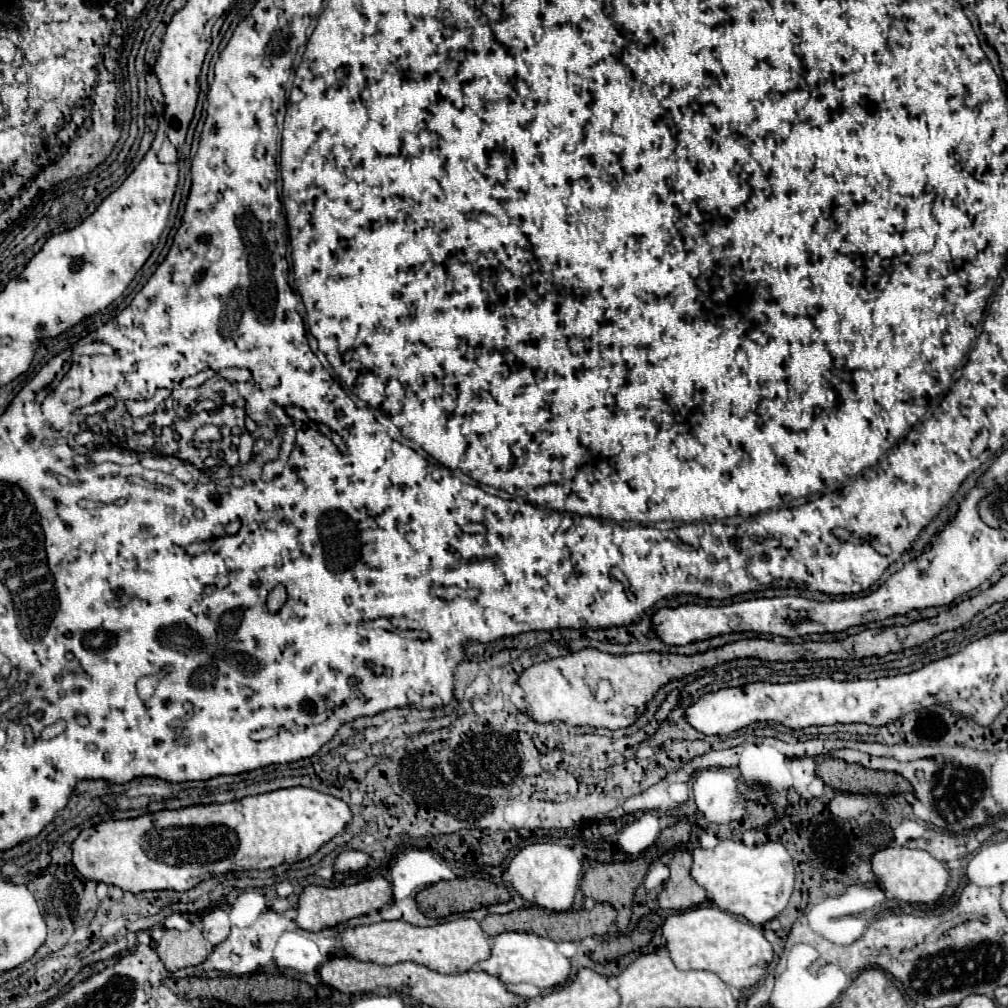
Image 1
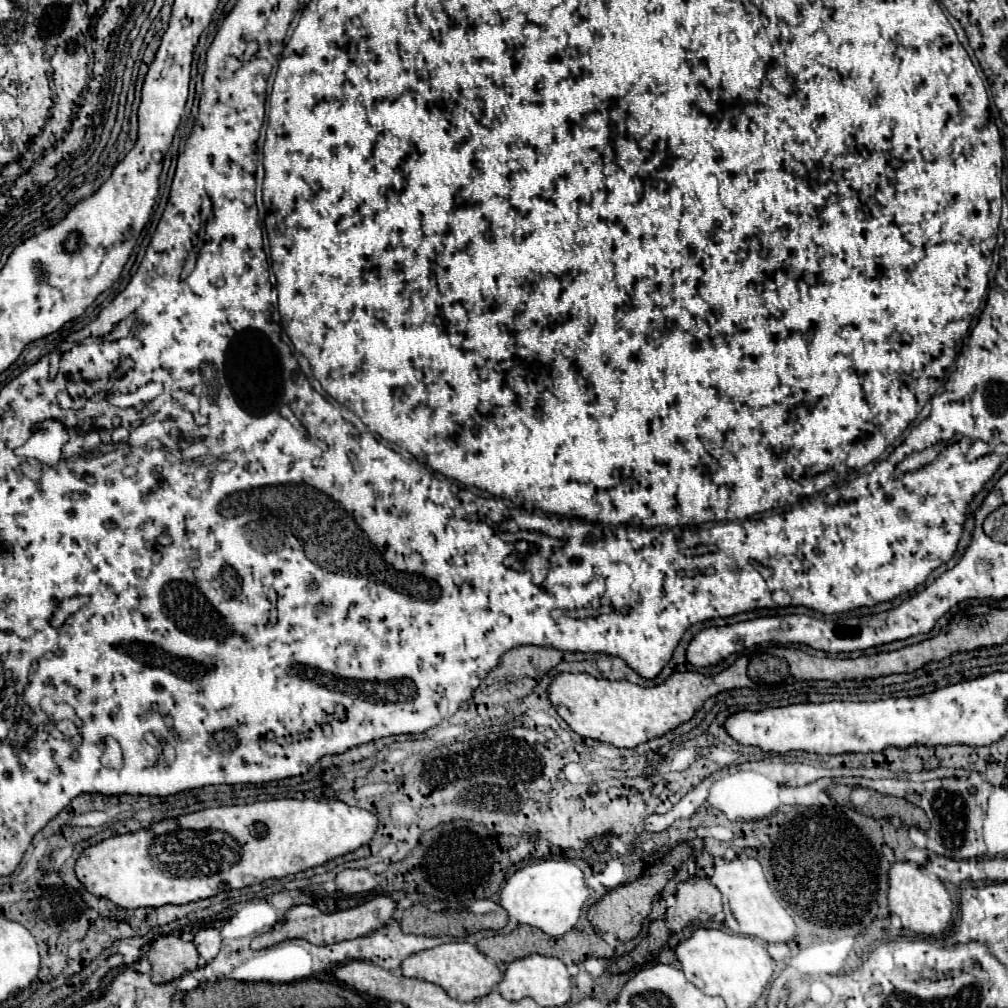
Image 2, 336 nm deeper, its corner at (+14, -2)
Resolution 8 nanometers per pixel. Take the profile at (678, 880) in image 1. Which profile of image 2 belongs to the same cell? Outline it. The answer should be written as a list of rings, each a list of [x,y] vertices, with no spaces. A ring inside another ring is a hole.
[[[689,879],[677,885],[677,905],[667,909],[667,927],[681,931],[701,915],[721,913],[721,893],[707,879]]]

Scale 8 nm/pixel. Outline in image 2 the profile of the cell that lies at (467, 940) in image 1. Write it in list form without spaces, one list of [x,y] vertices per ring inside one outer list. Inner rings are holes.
[[[451,941],[451,943],[439,945],[435,949],[415,953],[403,961],[401,969],[403,969],[405,977],[429,981],[429,983],[445,989],[449,993],[449,997],[453,997],[457,1001],[475,1001],[479,997],[485,997],[503,979],[503,973],[499,971],[499,967],[487,955],[483,955],[475,945],[465,943],[465,941],[457,941],[457,943]]]

